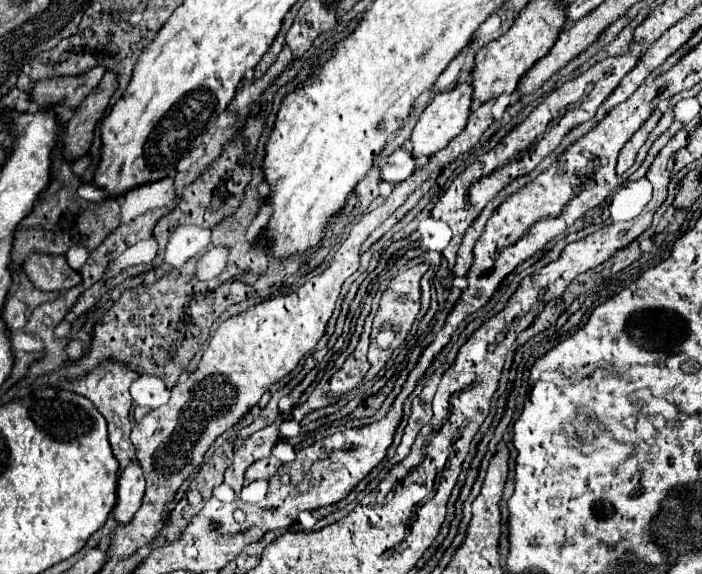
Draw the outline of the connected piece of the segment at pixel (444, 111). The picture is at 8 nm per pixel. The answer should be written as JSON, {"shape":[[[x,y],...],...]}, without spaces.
{"shape":[[[460,84],[450,92],[440,92],[420,114],[412,134],[410,134],[410,142],[412,142],[412,156],[420,158],[420,156],[432,156],[438,150],[442,150],[454,136],[458,136],[464,126],[466,120],[470,116],[470,104],[472,104],[472,86],[470,84]]]}

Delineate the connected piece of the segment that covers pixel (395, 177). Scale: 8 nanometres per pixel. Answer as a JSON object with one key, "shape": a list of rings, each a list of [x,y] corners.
{"shape":[[[400,148],[388,156],[386,166],[380,170],[380,178],[384,182],[398,184],[398,182],[404,182],[412,172],[414,172],[414,158],[410,156],[410,152]]]}

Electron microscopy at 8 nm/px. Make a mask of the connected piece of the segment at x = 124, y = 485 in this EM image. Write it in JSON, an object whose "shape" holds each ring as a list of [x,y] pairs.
{"shape":[[[130,462],[118,480],[118,502],[116,502],[116,520],[126,524],[132,520],[134,512],[140,508],[144,496],[144,476],[138,462]]]}

